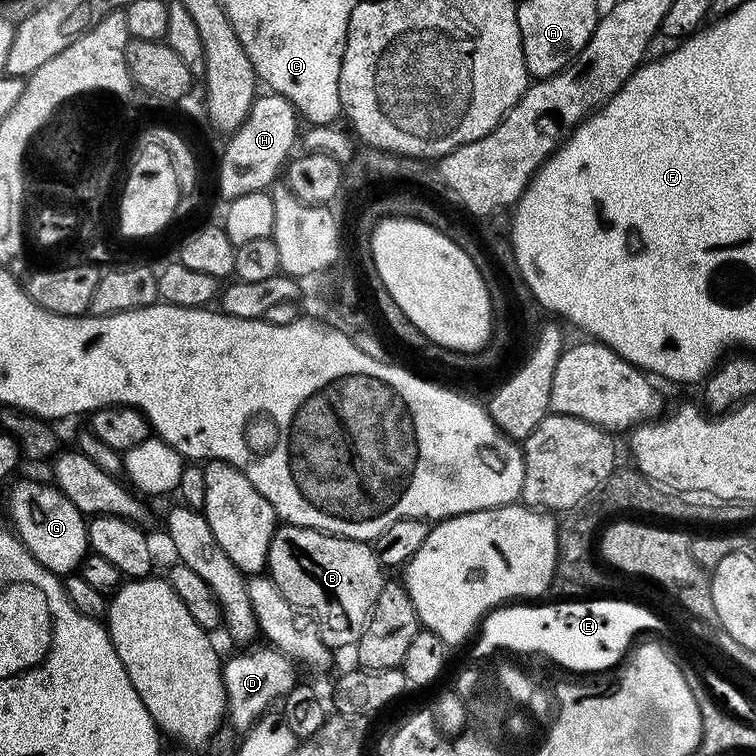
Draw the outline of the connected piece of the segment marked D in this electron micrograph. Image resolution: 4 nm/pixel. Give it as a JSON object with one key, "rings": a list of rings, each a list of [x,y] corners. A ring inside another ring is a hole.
{"rings":[[[271,646],[264,648],[249,647],[240,650],[237,656],[232,656],[223,661],[224,685],[226,686],[226,698],[228,699],[227,723],[237,734],[243,734],[269,711],[272,703],[279,701],[288,695],[289,690],[295,688],[298,683],[296,677],[297,665],[289,656],[283,656]]]}

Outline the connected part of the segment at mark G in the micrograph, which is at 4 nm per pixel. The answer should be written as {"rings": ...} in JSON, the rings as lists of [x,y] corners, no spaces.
{"rings":[[[20,480],[8,492],[7,519],[10,527],[21,542],[26,546],[28,553],[40,563],[46,570],[50,570],[55,576],[67,578],[77,571],[80,563],[88,557],[88,520],[84,513],[74,506],[60,493],[60,489],[51,483],[43,484],[40,480]]]}

